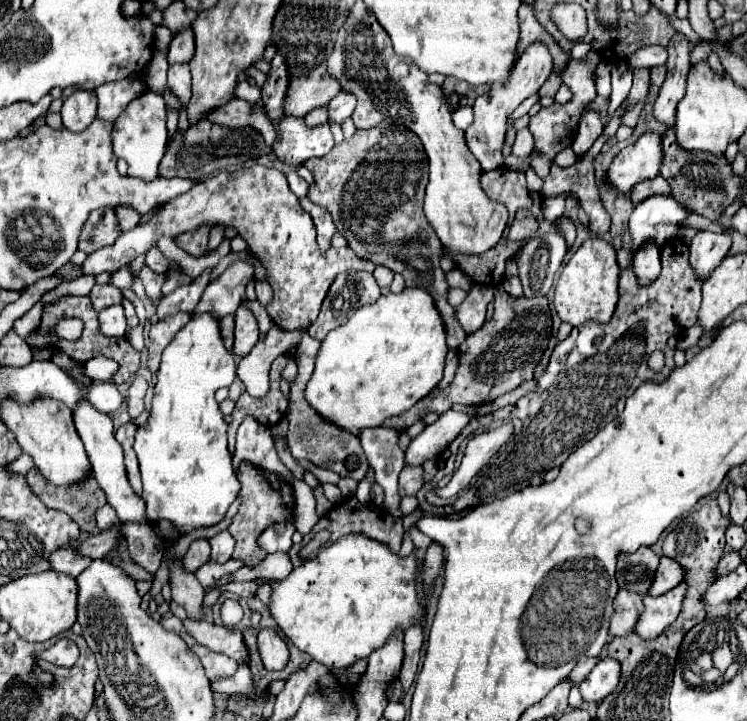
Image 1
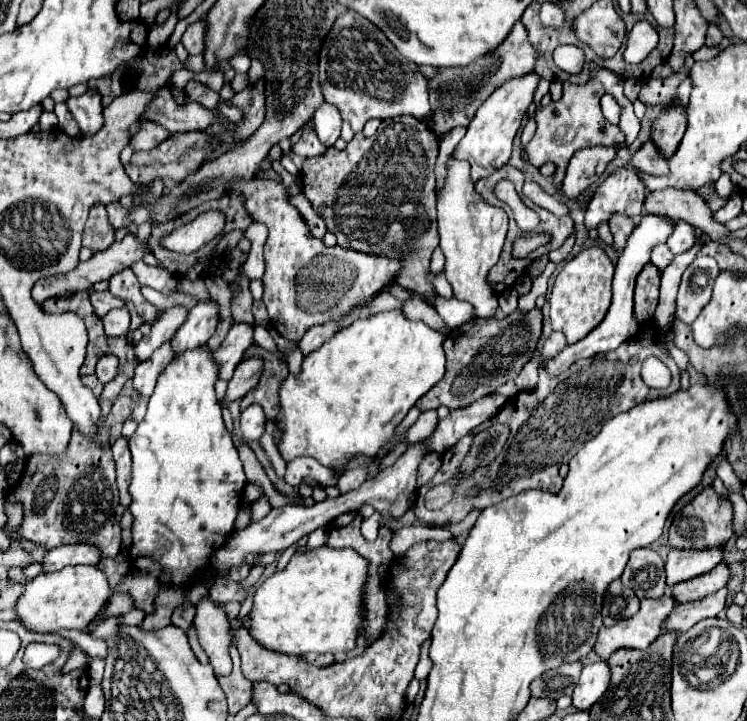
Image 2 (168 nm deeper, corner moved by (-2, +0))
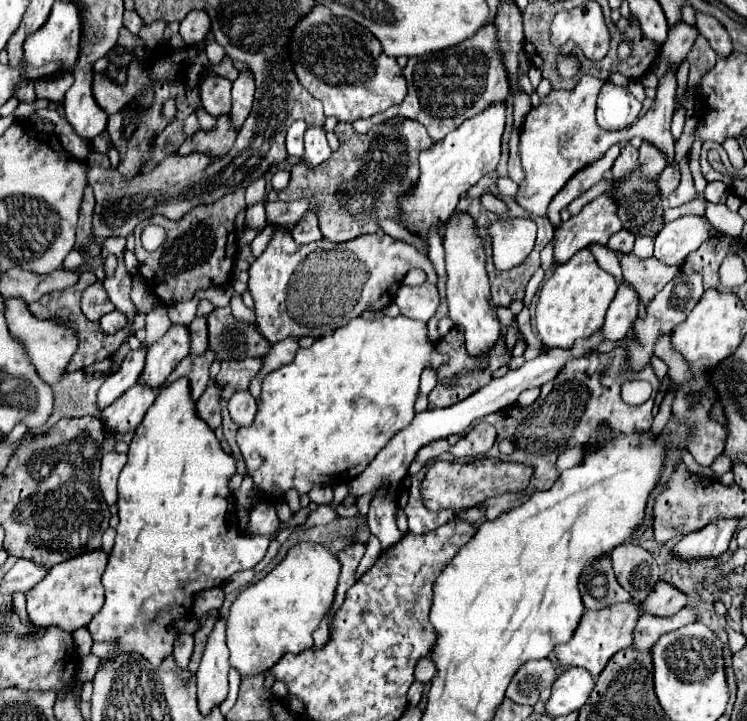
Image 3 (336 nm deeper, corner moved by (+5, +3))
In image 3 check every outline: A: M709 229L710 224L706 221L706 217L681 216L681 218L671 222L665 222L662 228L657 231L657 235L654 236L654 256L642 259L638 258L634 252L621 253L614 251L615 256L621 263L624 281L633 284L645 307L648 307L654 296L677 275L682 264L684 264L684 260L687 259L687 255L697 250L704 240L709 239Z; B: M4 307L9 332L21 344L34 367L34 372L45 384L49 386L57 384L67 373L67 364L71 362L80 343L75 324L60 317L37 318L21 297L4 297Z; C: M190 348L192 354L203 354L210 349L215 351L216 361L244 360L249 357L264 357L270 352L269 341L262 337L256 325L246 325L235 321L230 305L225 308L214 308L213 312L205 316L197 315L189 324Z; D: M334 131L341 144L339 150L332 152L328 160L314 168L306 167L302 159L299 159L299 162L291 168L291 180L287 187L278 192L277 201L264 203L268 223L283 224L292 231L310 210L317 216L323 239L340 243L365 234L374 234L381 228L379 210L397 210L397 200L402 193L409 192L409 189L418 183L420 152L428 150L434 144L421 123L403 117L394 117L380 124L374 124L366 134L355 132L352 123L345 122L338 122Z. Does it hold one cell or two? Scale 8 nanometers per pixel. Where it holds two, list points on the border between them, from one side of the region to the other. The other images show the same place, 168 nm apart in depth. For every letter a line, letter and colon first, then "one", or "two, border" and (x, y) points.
A: two, border (653, 257), (664, 263), (680, 267)
B: one
C: two, border (207, 317), (208, 333), (209, 348)
D: two, border (277, 199), (283, 201), (304, 199), (308, 203), (309, 209)

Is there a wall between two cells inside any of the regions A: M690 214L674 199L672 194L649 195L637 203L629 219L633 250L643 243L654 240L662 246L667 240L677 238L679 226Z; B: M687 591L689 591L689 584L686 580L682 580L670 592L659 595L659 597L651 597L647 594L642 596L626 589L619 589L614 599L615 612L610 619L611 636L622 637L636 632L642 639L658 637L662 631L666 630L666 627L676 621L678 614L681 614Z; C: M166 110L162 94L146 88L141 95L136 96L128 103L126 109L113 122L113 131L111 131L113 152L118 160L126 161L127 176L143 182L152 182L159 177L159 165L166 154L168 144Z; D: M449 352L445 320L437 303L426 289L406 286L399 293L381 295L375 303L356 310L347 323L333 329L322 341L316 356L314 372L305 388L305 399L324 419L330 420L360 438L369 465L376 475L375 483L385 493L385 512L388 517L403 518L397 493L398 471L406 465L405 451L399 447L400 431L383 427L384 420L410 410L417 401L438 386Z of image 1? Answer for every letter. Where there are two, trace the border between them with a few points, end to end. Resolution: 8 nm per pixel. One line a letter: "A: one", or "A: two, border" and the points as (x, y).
A: one
B: two, border (643, 596), (644, 607), (635, 623), (634, 631)
C: one
D: two, border (381, 425), (363, 427), (357, 435)

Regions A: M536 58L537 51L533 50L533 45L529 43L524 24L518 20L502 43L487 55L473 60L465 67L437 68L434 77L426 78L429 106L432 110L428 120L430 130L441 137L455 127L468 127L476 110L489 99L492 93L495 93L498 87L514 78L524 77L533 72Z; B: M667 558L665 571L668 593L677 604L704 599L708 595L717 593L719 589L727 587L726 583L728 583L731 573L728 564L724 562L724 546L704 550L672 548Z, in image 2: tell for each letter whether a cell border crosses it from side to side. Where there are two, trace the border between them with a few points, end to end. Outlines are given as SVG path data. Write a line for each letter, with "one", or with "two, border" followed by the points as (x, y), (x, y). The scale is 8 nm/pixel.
A: one
B: two, border (723, 562), (718, 563), (708, 572), (693, 576), (688, 580), (676, 582), (668, 589)

